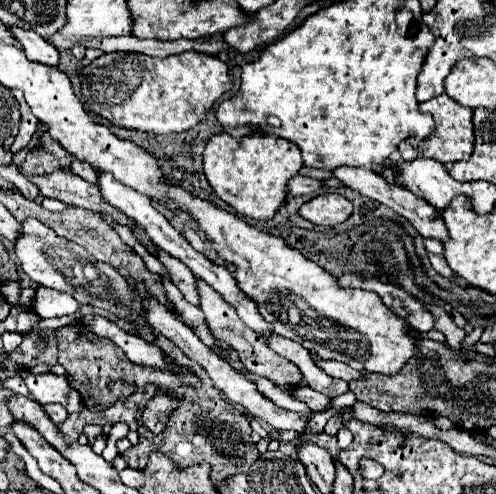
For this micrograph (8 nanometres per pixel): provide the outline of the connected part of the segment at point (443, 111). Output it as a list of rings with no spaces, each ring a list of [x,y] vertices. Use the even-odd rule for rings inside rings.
[[[441,94],[437,98],[431,98],[427,102],[423,102],[421,112],[431,112],[437,128],[435,128],[433,136],[423,140],[423,144],[419,144],[417,148],[411,146],[409,142],[401,142],[399,152],[401,152],[403,160],[435,158],[443,164],[451,164],[451,162],[457,162],[457,160],[467,160],[471,156],[471,152],[473,152],[473,110],[471,108],[465,108],[465,106],[457,104],[451,96]]]

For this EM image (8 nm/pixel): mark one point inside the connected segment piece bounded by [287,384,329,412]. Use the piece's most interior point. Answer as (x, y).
(315, 400)

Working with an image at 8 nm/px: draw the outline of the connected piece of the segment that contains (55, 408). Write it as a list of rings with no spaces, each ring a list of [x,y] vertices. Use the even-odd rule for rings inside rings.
[[[47,404],[47,406],[43,406],[43,408],[45,408],[45,412],[51,416],[51,420],[53,420],[55,424],[61,424],[61,422],[65,422],[65,420],[69,418],[69,412],[65,410],[63,404]]]

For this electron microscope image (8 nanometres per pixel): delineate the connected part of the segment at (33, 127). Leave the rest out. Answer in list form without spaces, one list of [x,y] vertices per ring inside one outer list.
[[[13,90],[13,96],[17,98],[17,102],[19,102],[19,112],[21,112],[21,126],[19,126],[19,134],[17,134],[17,138],[15,138],[15,144],[11,146],[11,152],[15,154],[19,148],[23,148],[23,146],[29,144],[31,136],[37,132],[37,122],[39,122],[39,120],[33,116],[29,104],[25,102],[23,92]]]

